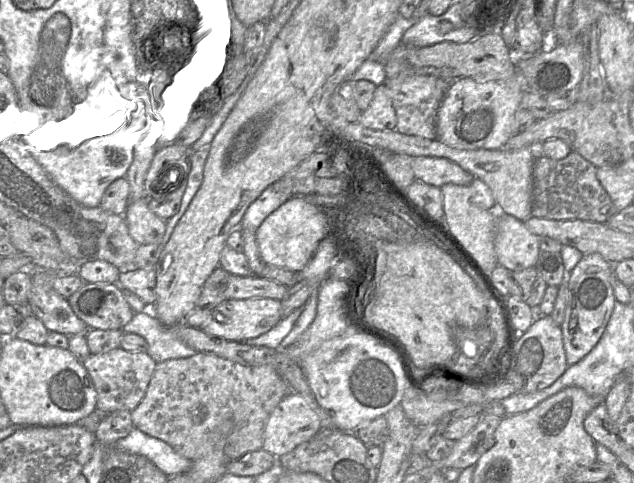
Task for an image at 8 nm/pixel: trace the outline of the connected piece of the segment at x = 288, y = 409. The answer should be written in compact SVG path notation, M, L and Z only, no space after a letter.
M290 392L270 413L262 449L280 457L311 439L322 429L317 412L299 393Z

